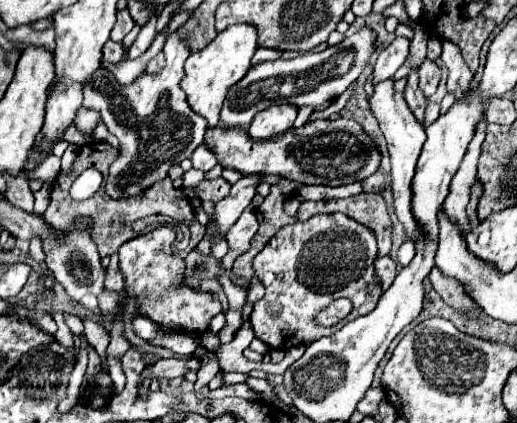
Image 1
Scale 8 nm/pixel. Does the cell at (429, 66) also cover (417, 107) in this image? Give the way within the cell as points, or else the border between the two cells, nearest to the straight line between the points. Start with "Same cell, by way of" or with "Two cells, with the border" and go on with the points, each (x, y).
Two cells, with the border (417, 71), (419, 75), (420, 89), (424, 92), (424, 95), (427, 98)

